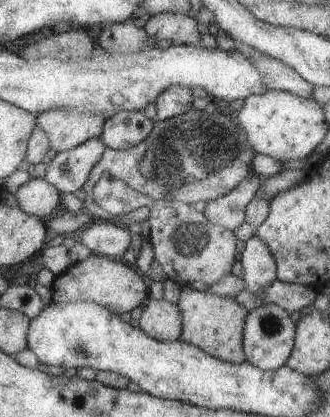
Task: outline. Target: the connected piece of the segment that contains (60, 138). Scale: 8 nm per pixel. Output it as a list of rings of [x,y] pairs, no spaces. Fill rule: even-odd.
[[[65,109],[46,110],[35,116],[37,126],[48,138],[49,149],[56,154],[99,137],[105,119],[101,113],[79,114]]]

